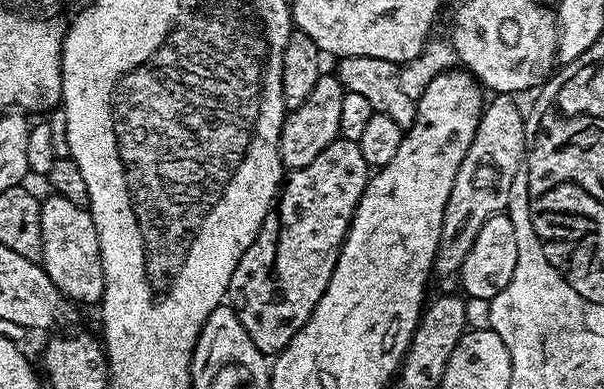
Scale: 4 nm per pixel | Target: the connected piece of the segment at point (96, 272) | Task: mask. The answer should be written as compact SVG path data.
M47 195L40 210L42 268L62 295L71 302L97 305L104 294L104 270L100 258L100 238L89 211L68 202L68 198Z

